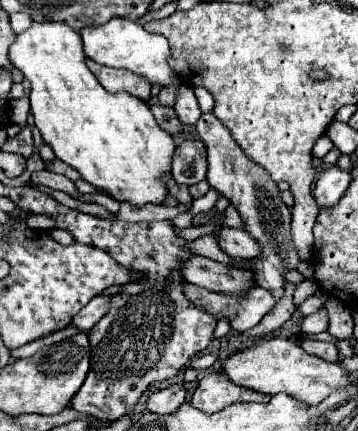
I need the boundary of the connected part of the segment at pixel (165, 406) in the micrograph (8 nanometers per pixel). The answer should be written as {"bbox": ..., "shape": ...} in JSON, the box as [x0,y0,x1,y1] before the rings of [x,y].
{"bbox":[148,384,186,414],"shape":[[[176,384],[172,388],[166,388],[166,390],[158,390],[154,394],[148,396],[148,410],[150,412],[156,412],[156,414],[170,414],[174,412],[186,398],[186,390],[182,384]]]}

